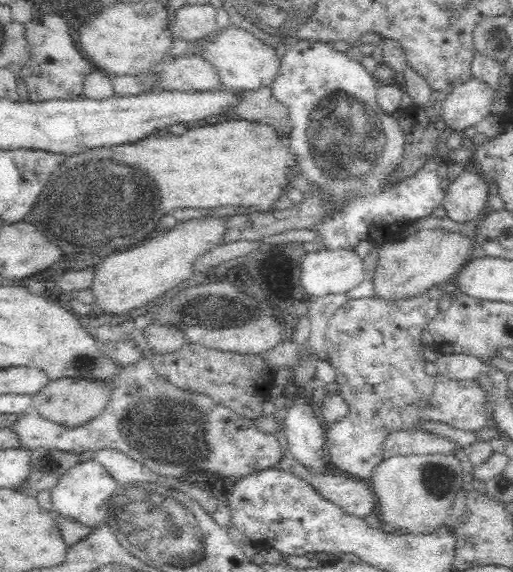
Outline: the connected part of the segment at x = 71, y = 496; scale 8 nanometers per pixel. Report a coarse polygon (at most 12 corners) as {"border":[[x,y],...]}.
{"border":[[93,459],[50,489],[53,510],[94,527],[119,485]]}

